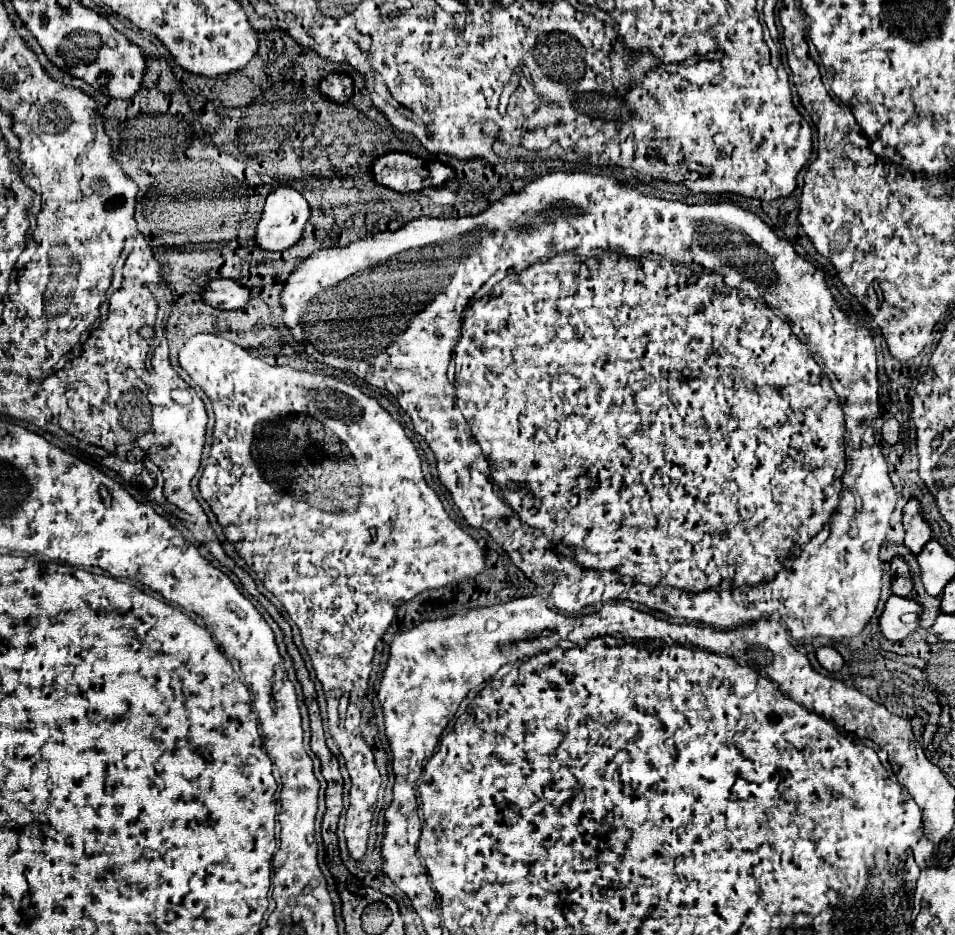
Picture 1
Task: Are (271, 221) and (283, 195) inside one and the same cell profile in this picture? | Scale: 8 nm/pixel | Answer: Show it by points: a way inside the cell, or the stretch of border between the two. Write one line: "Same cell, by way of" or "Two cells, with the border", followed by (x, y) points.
Same cell, by way of (277, 208)

